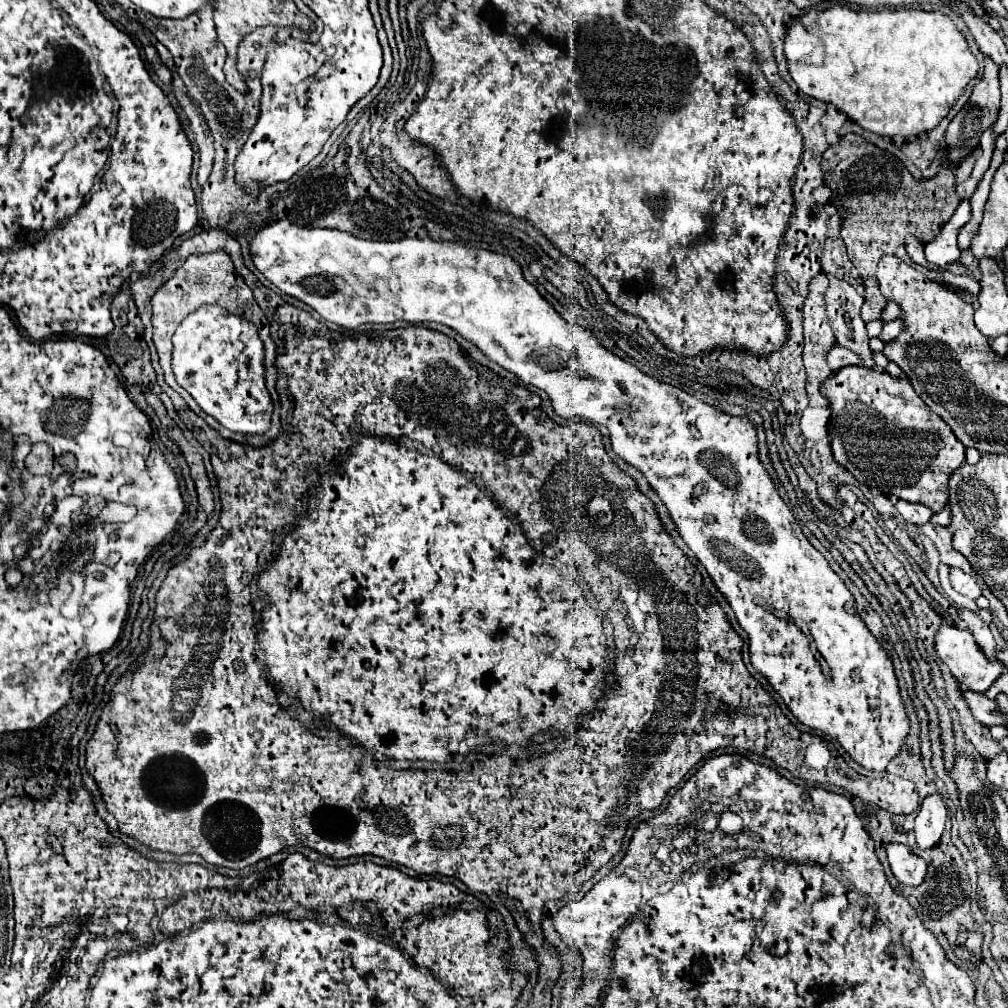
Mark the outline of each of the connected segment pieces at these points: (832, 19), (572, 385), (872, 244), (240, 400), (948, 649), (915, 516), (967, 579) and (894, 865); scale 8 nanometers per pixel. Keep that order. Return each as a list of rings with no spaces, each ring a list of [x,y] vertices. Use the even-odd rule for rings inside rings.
[[[831,6],[823,12],[809,12],[801,18],[795,18],[793,24],[787,30],[787,38],[785,38],[785,56],[787,56],[787,64],[789,64],[789,72],[793,76],[793,80],[799,84],[799,88],[823,102],[829,102],[833,106],[837,106],[837,110],[845,112],[853,122],[857,122],[861,128],[875,132],[879,136],[917,136],[921,132],[929,132],[933,128],[937,128],[937,124],[949,114],[951,106],[959,100],[959,96],[963,94],[965,86],[977,76],[979,72],[979,64],[977,58],[971,54],[969,44],[965,40],[965,36],[957,30],[955,22],[941,14],[941,12],[925,12],[925,10],[915,10],[915,8],[899,8],[899,10],[881,10],[881,12],[855,12],[851,8],[845,6]]]
[[[277,220],[273,224],[263,226],[255,236],[249,238],[249,248],[251,248],[251,256],[253,256],[253,264],[255,268],[267,278],[271,280],[283,294],[297,298],[301,302],[305,302],[307,306],[311,306],[313,310],[317,310],[321,314],[323,320],[339,324],[339,326],[348,330],[353,330],[361,324],[367,322],[379,322],[379,324],[391,324],[395,320],[405,320],[405,322],[439,322],[445,324],[453,330],[457,330],[463,338],[471,340],[475,346],[479,346],[493,362],[497,362],[499,366],[503,366],[505,370],[517,374],[525,384],[533,384],[541,390],[545,390],[553,402],[553,408],[559,416],[563,418],[581,418],[599,426],[605,426],[609,430],[611,436],[611,444],[613,450],[619,458],[623,458],[627,464],[633,464],[635,468],[639,468],[647,482],[655,488],[655,492],[659,494],[661,502],[667,506],[667,510],[671,512],[671,518],[677,524],[677,530],[681,534],[681,538],[689,544],[689,548],[695,552],[695,556],[699,558],[699,562],[707,568],[709,576],[713,578],[715,586],[719,588],[719,592],[727,598],[727,602],[731,604],[731,608],[737,614],[737,622],[741,624],[741,628],[749,634],[751,646],[751,664],[755,666],[755,670],[759,670],[769,684],[773,686],[773,690],[777,694],[781,694],[783,702],[787,704],[787,708],[793,712],[793,716],[813,728],[813,730],[821,730],[823,734],[835,738],[843,750],[863,768],[867,770],[877,770],[883,772],[887,762],[893,760],[901,748],[905,746],[905,740],[909,736],[909,718],[907,718],[907,710],[903,704],[903,698],[899,694],[899,682],[895,678],[893,672],[893,660],[891,660],[891,652],[885,650],[881,646],[881,642],[869,632],[869,628],[865,626],[865,622],[859,618],[857,608],[855,608],[855,598],[849,592],[849,588],[843,584],[843,580],[831,570],[829,562],[809,544],[809,540],[805,538],[801,526],[797,524],[795,516],[791,514],[789,506],[783,502],[783,498],[779,496],[771,476],[767,474],[767,470],[763,468],[761,460],[759,460],[759,448],[757,448],[757,430],[755,424],[747,418],[747,416],[729,416],[723,414],[721,410],[713,408],[707,402],[701,402],[699,398],[671,386],[665,382],[659,382],[647,374],[643,374],[639,368],[635,368],[633,364],[621,360],[619,356],[615,356],[613,352],[609,352],[607,348],[601,346],[601,342],[585,328],[581,328],[579,324],[571,324],[567,322],[563,316],[559,316],[555,312],[555,308],[537,292],[537,288],[533,284],[529,284],[523,278],[523,272],[519,268],[519,264],[507,256],[507,254],[497,254],[491,250],[481,250],[481,248],[469,248],[463,246],[459,242],[445,242],[445,240],[433,240],[433,238],[401,238],[395,242],[375,242],[375,240],[361,240],[353,234],[335,230],[335,228],[301,228],[289,220]]]
[[[845,134],[839,144],[833,144],[825,150],[823,154],[823,164],[829,164],[829,162],[837,162],[833,168],[831,166],[823,166],[823,172],[825,172],[825,184],[831,188],[833,196],[831,196],[831,204],[837,206],[839,210],[839,216],[843,218],[843,224],[841,224],[841,238],[845,242],[845,248],[847,248],[847,254],[849,254],[849,260],[855,264],[855,268],[859,270],[861,278],[863,278],[863,284],[865,284],[865,290],[867,290],[867,296],[865,296],[865,304],[861,308],[861,318],[865,318],[865,322],[871,322],[871,320],[881,320],[881,314],[883,314],[883,308],[887,304],[887,300],[881,296],[879,292],[879,282],[877,282],[877,262],[881,260],[883,254],[893,254],[897,258],[901,258],[903,262],[913,266],[917,269],[915,264],[908,256],[905,250],[905,238],[907,236],[915,236],[919,242],[931,242],[943,228],[945,222],[949,222],[949,218],[953,216],[953,212],[957,210],[961,198],[957,196],[955,192],[955,178],[954,171],[958,168],[958,165],[952,165],[951,168],[943,168],[937,172],[935,178],[929,178],[929,180],[915,180],[905,164],[897,158],[897,156],[891,156],[891,154],[885,154],[881,148],[877,148],[875,144],[867,142],[865,138],[861,138],[859,134]]]
[[[201,306],[181,322],[173,336],[173,346],[175,378],[203,412],[241,434],[257,434],[269,428],[273,402],[265,388],[265,348],[251,322],[219,306]]]
[[[941,626],[935,638],[935,650],[937,656],[943,660],[943,664],[947,664],[953,676],[959,680],[963,690],[985,694],[993,686],[993,682],[1005,672],[1005,664],[997,658],[987,658],[969,630],[959,630],[955,626]]]
[[[899,500],[895,508],[899,510],[899,514],[901,514],[907,522],[917,524],[917,526],[921,526],[921,524],[929,522],[929,518],[933,516],[933,510],[929,510],[927,506],[913,504],[913,502],[907,502],[907,500]]]
[[[961,568],[951,570],[951,584],[959,594],[963,594],[963,596],[967,596],[971,600],[977,600],[981,596],[981,588],[979,588],[977,580],[973,576],[965,574]]]
[[[889,844],[887,846],[889,864],[893,870],[893,876],[905,884],[905,886],[919,886],[923,884],[927,876],[927,862],[919,856],[915,856],[907,846],[903,844]]]

